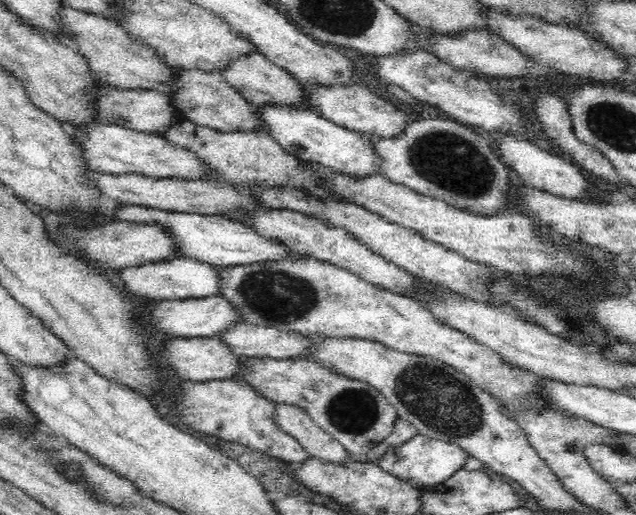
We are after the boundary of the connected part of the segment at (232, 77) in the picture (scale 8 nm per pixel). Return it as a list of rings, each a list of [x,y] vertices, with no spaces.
[[[251,54],[249,58],[235,60],[229,66],[229,70],[223,71],[222,75],[235,90],[238,90],[239,94],[243,95],[243,98],[246,98],[255,106],[279,105],[279,107],[289,107],[289,109],[291,107],[301,107],[301,109],[309,109],[309,111],[321,115],[319,107],[314,106],[308,100],[302,83],[290,72],[269,61],[264,55]]]

